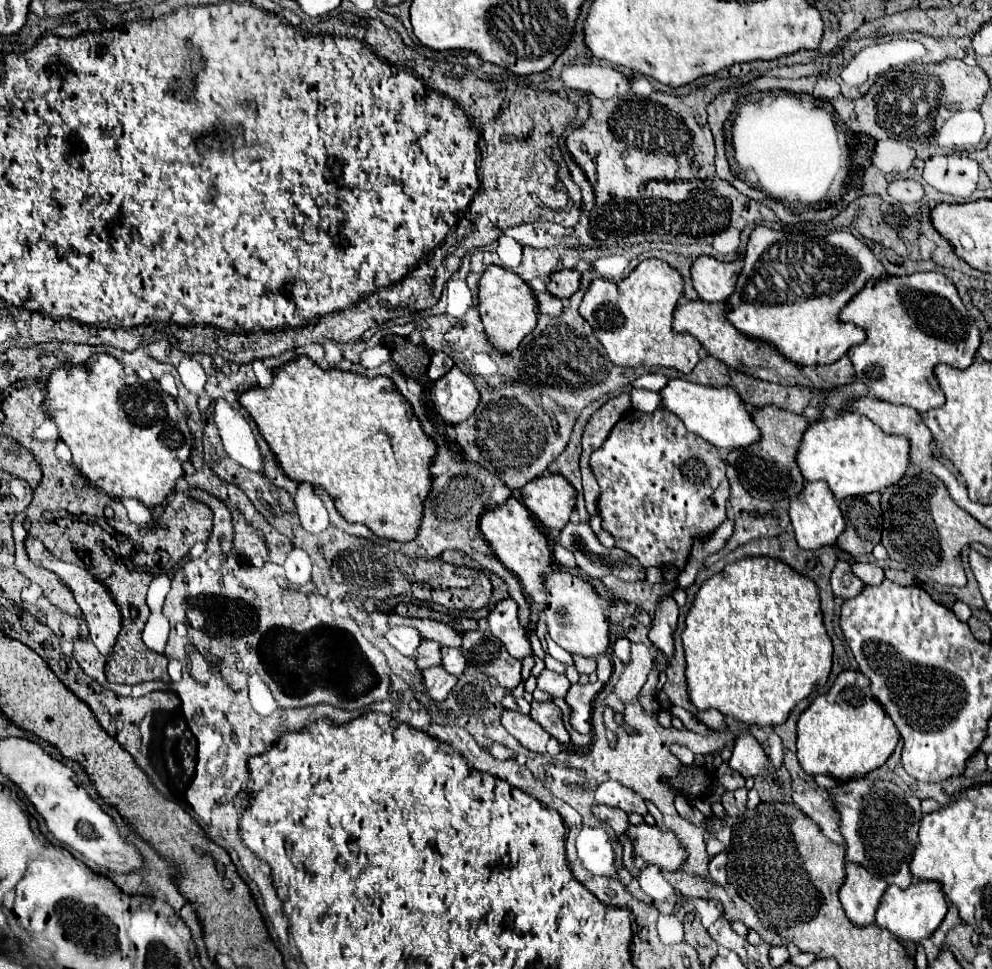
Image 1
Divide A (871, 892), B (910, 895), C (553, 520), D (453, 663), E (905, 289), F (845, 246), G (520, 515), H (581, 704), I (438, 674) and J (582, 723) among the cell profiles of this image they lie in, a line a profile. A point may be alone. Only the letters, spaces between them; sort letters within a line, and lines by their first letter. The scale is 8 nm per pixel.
A
B
C
D
E
F
G
H J
I

